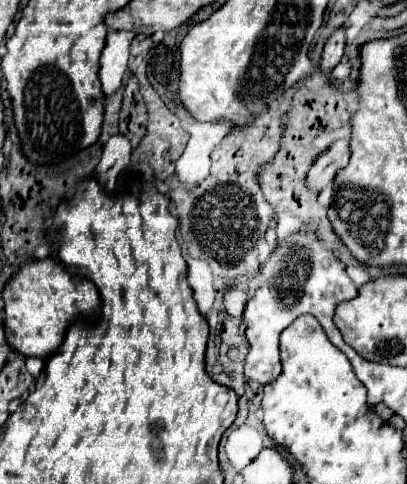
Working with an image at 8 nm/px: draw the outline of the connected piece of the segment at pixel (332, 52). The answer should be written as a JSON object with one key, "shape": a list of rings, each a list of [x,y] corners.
{"shape":[[[339,27],[327,41],[323,49],[323,59],[321,59],[321,71],[323,77],[327,77],[327,71],[331,71],[341,59],[343,59],[343,49],[345,49],[345,31]]]}

